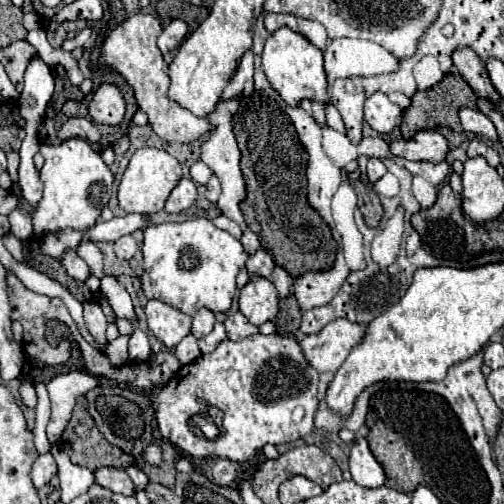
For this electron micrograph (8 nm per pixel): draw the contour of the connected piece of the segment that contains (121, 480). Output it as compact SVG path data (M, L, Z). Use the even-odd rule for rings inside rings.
M101 467L93 471L95 483L121 495L133 495L133 483L129 481L129 475L123 469L117 467Z

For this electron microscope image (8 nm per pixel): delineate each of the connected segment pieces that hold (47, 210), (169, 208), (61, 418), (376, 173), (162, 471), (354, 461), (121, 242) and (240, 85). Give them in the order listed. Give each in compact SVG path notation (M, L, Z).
M69 139L61 145L41 145L39 151L45 157L45 165L39 173L43 183L43 197L33 207L23 203L23 195L17 195L17 209L31 217L33 233L43 235L49 231L63 231L67 227L83 231L95 225L101 211L107 207L113 189L113 173L103 163L101 155L95 153L83 139Z
M181 179L175 189L171 191L167 203L165 203L165 211L167 213L181 213L181 211L187 211L197 199L197 187L191 179Z
M79 371L61 373L47 383L47 391L51 399L51 419L47 425L47 437L53 445L61 441L61 433L69 423L77 397L85 395L95 385L97 385L95 377L79 373Z
M371 157L369 163L367 163L367 177L369 177L369 181L375 183L375 181L381 179L385 173L387 173L387 169L385 169L385 165L381 163L381 159Z
M165 441L161 443L161 449L163 449L163 461L159 465L149 465L143 459L141 459L139 465L147 473L149 479L153 479L153 481L157 481L157 483L161 483L165 487L173 487L175 475L177 475L177 471L175 471L175 459L179 455L177 455L175 447L169 445L169 443L165 443Z
M363 437L357 439L357 443L351 449L349 457L349 471L353 475L353 481L361 487L381 487L385 485L385 471L377 463L377 459L371 455L369 445Z
M125 235L115 241L115 255L121 259L131 259L137 249L139 249L139 245L135 243L135 239L131 235Z
M247 51L233 75L233 79L229 81L229 85L225 87L223 91L223 99L231 99L235 97L237 93L245 92L251 89L253 91L253 75L254 75L254 55L251 51Z

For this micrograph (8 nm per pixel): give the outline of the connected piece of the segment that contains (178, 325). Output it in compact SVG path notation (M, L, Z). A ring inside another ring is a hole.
M159 299L147 301L145 315L149 331L167 347L175 347L185 335L191 333L191 317Z

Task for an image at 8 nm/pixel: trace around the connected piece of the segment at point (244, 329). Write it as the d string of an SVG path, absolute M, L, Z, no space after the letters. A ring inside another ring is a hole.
M233 313L227 317L225 321L225 329L227 329L227 337L231 341L239 341L239 339L245 339L249 335L255 335L257 333L257 327L251 325L243 313Z

